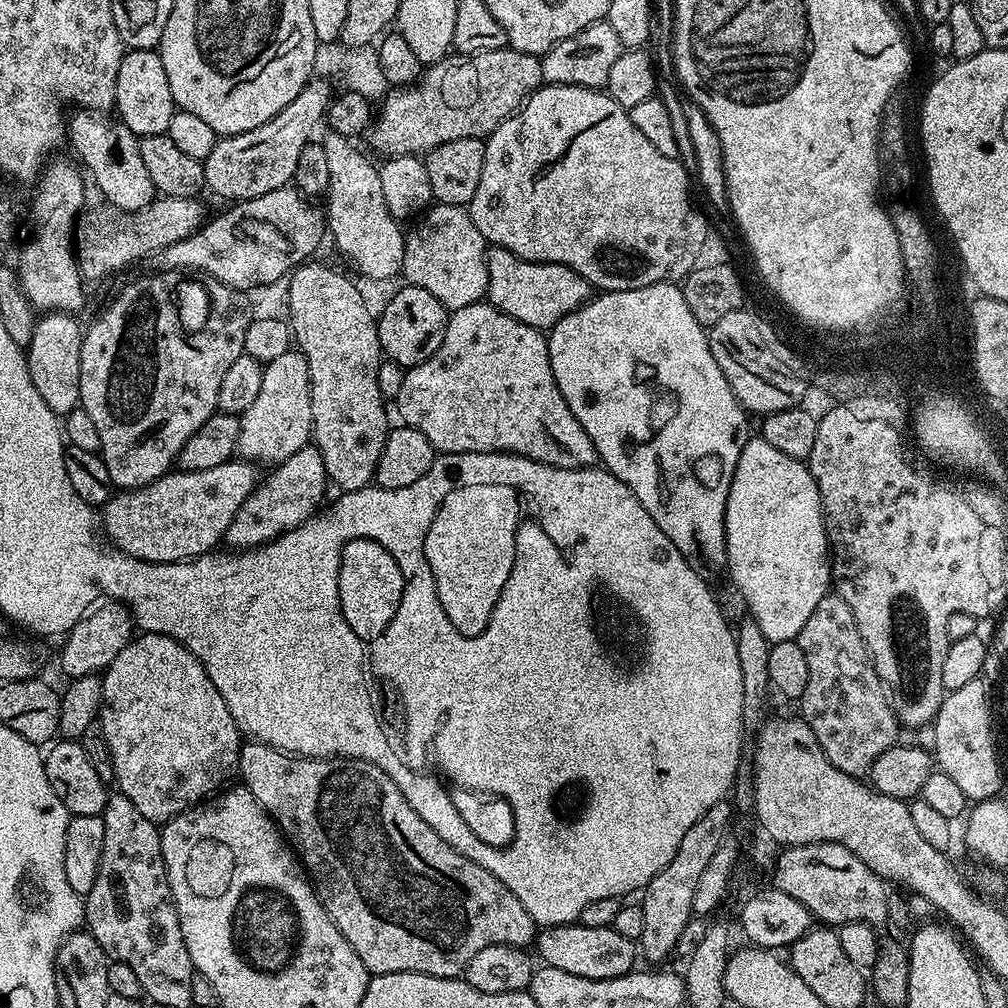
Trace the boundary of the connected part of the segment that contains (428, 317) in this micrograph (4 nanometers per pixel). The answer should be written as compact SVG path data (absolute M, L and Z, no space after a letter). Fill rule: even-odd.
M411 286L403 287L389 298L384 313L379 313L376 329L381 353L407 370L416 364L426 362L426 358L430 358L430 354L434 354L434 350L442 346L450 312L442 306L442 302L438 302L438 298L434 298L434 294L429 294L427 290Z

